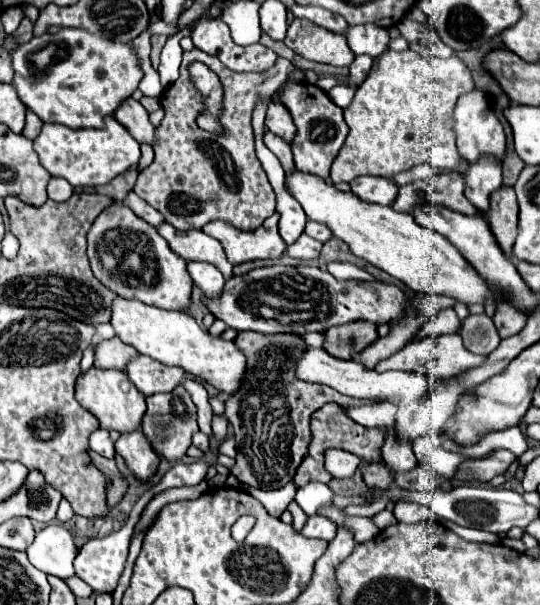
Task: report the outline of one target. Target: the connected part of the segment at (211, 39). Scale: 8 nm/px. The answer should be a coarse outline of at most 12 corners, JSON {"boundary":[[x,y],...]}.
{"boundary":[[200,18],[192,42],[234,72],[264,72],[276,54],[238,46],[222,20]]}

